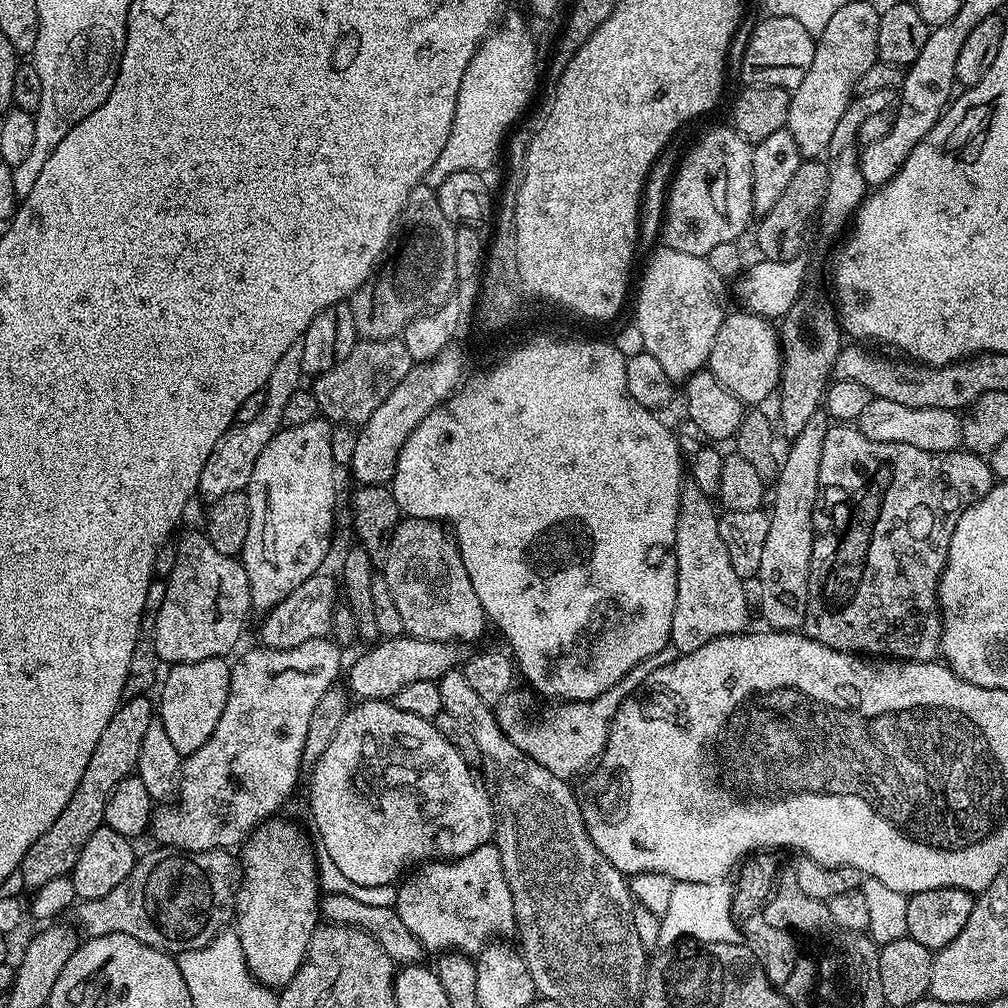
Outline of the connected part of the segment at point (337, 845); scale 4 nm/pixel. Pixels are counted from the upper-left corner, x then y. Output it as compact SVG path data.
M360 700L349 707L346 718L342 718L342 726L338 726L338 734L334 734L330 746L326 746L326 754L311 765L312 782L308 794L308 804L312 807L312 820L316 823L316 832L320 835L322 850L334 860L338 870L359 888L380 888L383 884L399 881L413 866L425 862L447 862L457 860L459 856L478 850L478 846L489 843L496 831L496 812L492 809L492 798L488 795L488 785L478 775L473 765L467 764L462 754L442 734L438 734L435 723L426 718L418 718L418 714L406 714L406 710L398 710L392 700Z

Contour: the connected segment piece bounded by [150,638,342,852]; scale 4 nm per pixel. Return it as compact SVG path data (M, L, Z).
M335 639L311 640L302 642L302 646L293 648L266 648L256 646L253 652L248 652L237 664L231 665L230 674L230 698L226 698L226 710L222 710L222 718L218 718L218 726L214 726L214 734L198 750L194 750L189 756L183 757L180 766L180 787L174 797L174 802L165 803L157 807L152 814L150 825L151 835L156 835L155 843L165 848L178 848L182 852L201 852L202 850L232 850L243 845L244 841L252 835L252 831L263 824L265 820L273 817L280 807L288 800L288 795L296 788L300 780L300 768L305 767L304 747L306 746L306 729L310 727L310 714L314 714L314 706L318 706L322 694L330 690L337 683L336 675L340 672L341 645Z

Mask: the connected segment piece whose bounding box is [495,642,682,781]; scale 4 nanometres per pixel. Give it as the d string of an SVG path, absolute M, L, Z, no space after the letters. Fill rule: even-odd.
M669 642L662 650L658 650L658 654L634 666L634 670L627 672L622 682L610 686L606 694L598 694L598 698L593 700L570 700L557 703L552 706L556 708L550 709L541 720L536 720L533 724L530 717L524 716L528 712L529 693L513 690L495 709L496 720L510 738L510 742L514 742L527 756L534 758L534 762L546 766L550 774L571 781L572 776L578 775L579 772L587 773L603 757L604 748L607 747L610 739L612 722L616 719L624 700L633 695L644 681L654 674L654 670L668 668L670 662L681 659L681 656L680 651Z

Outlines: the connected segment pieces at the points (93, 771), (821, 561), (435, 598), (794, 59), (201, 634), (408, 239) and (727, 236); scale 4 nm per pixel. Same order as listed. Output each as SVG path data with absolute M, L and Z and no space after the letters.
M147 695L129 696L116 709L114 718L106 722L106 730L102 730L102 738L98 738L98 746L94 746L94 754L90 754L90 762L82 773L82 782L78 782L78 790L70 794L70 802L66 802L66 810L58 814L54 826L26 850L26 858L20 863L20 873L24 879L24 888L35 890L46 886L50 878L66 876L78 862L78 854L82 846L86 846L86 838L94 834L104 824L106 802L110 802L112 792L127 776L133 775L138 762L138 750L142 750L142 738L154 718L154 704L148 701Z
M832 426L826 434L822 447L820 474L820 492L813 510L813 556L810 558L809 596L805 620L802 627L804 635L814 638L820 644L830 646L836 652L863 654L868 658L891 658L905 662L932 662L941 655L940 633L942 621L940 605L936 598L936 588L940 584L940 575L948 561L950 538L958 518L971 504L981 500L994 483L994 477L987 459L976 456L967 450L954 452L931 452L918 450L902 442L874 442L860 433L855 426Z
M401 519L392 531L392 541L388 547L388 557L382 566L382 575L386 578L386 586L390 586L390 595L394 597L394 606L398 606L398 614L402 617L402 626L407 635L447 644L476 640L483 634L486 617L482 602L478 602L478 594L474 594L470 574L466 574L462 554L451 531L441 521Z
M771 14L765 17L765 20L757 22L756 29L749 34L744 44L744 53L740 56L740 76L745 80L743 83L753 88L797 88L810 70L810 62L814 62L817 37L795 18Z
M203 531L188 532L184 537L179 537L176 540L176 549L178 558L174 558L174 570L166 578L166 598L162 601L162 610L158 610L154 629L156 655L168 666L202 662L215 656L227 657L229 655L227 652L239 642L240 635L244 632L248 612L253 611L250 578L243 563L237 557L214 550L214 546Z
M421 182L417 188L410 190L408 204L404 207L404 212L398 221L398 235L390 248L392 257L389 260L387 257L379 265L375 275L350 297L356 335L360 340L397 339L415 316L423 316L425 312L433 308L441 308L447 300L453 299L455 292L452 291L458 287L456 278L458 262L454 258L456 230L457 225L449 222L446 214L442 214L442 206L438 206L435 188L431 188L427 182Z
M731 126L725 128L712 128L692 149L688 152L688 157L680 164L680 169L676 172L676 181L672 184L672 189L668 192L668 213L664 216L664 241L663 243L674 250L682 250L682 254L694 254L695 256L708 257L710 250L714 250L714 246L718 246L718 242L730 242L731 240L739 241L740 235L749 228L754 220L751 198L751 160L753 145L749 144L743 136L736 133L736 129Z

